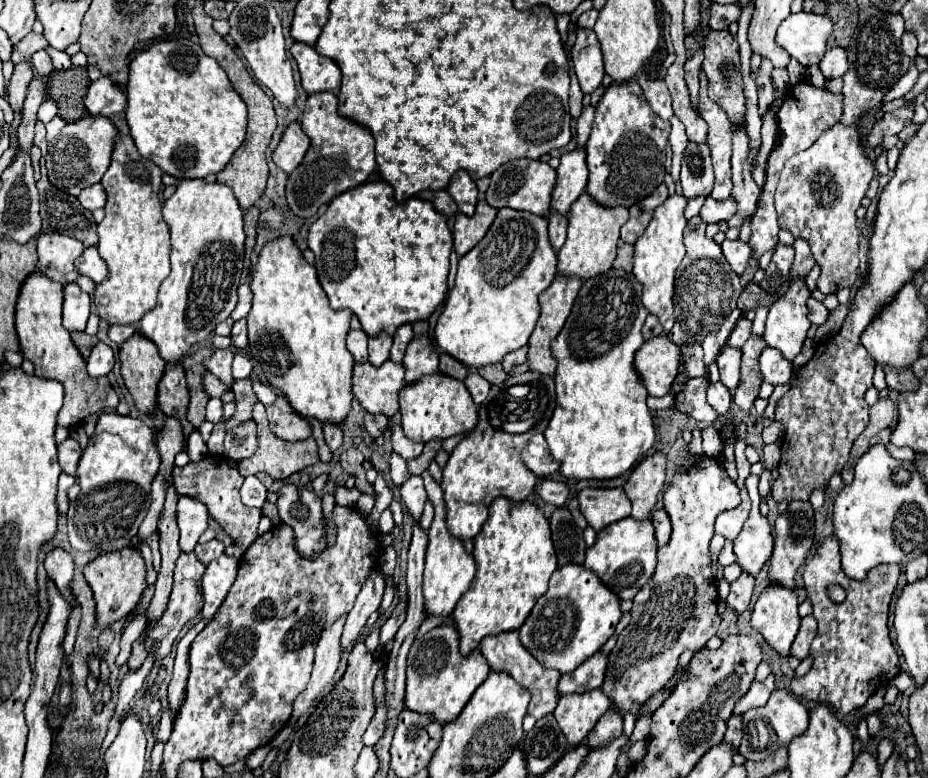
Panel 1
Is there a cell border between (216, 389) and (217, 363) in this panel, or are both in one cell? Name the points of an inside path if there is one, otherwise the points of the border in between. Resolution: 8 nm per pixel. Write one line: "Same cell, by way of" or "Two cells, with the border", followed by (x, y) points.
Two cells, with the border (206, 372), (211, 372), (215, 375), (228, 390)

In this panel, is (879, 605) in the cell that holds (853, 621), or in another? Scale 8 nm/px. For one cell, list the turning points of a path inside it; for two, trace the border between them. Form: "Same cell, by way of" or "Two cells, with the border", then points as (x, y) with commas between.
Same cell, by way of (867, 618)

